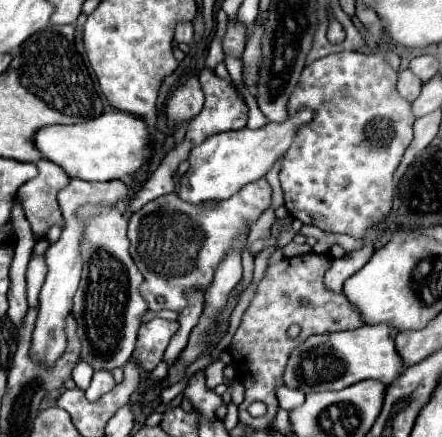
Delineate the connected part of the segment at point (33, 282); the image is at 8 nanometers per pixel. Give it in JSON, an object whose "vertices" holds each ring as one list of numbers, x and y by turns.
{"vertices":[[34,256,26,270,26,298,30,308,38,306,38,294,40,294,40,286,44,284,44,274,46,274,44,256]]}

